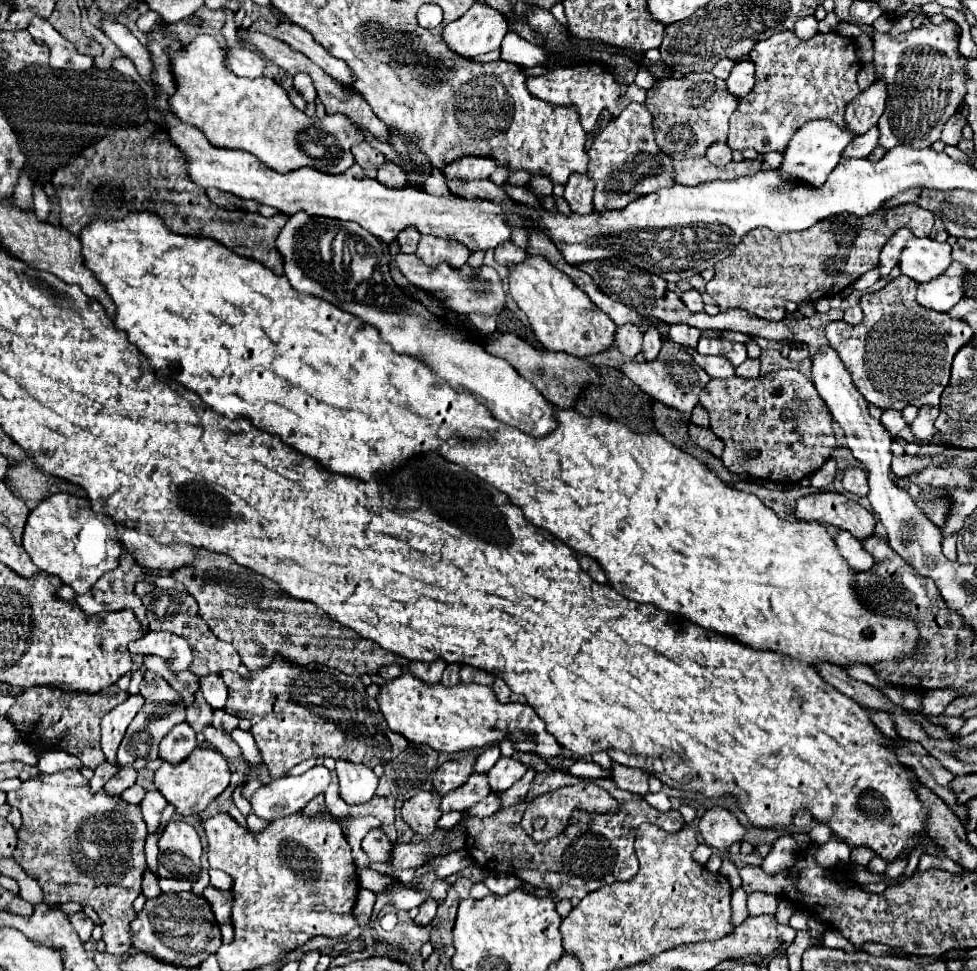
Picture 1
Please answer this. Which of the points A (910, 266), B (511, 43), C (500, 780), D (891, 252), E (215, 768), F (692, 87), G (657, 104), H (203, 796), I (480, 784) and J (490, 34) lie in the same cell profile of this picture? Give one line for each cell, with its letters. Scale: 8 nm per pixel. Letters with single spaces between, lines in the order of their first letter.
A
B
C
D
E H
F G
I
J

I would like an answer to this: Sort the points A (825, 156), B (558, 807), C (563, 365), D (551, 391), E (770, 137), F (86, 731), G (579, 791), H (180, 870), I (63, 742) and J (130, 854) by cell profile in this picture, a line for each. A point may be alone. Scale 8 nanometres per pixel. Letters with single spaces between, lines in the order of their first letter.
A
B G
C D
E
F I
H
J

